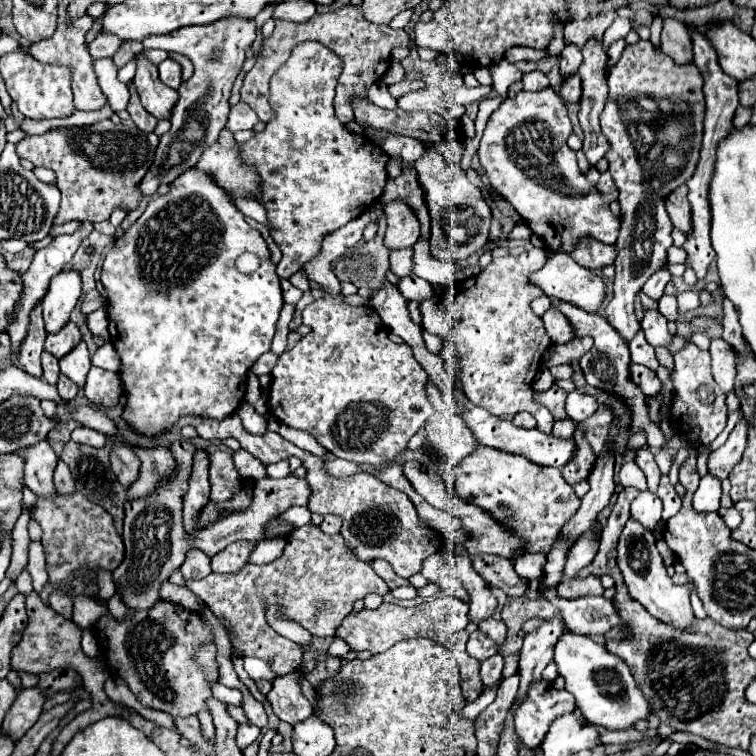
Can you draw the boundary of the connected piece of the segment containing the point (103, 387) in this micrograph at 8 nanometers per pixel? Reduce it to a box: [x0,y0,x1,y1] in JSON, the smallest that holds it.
[84,368,123,408]

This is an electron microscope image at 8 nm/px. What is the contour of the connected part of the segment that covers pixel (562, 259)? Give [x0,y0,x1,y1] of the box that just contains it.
[530,252,604,312]

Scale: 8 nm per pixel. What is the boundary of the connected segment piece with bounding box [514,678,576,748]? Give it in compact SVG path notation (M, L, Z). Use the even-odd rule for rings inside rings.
M538 680L538 684L530 684L530 692L526 692L526 700L514 710L514 726L518 738L528 748L538 748L550 728L550 724L566 712L572 712L574 696L566 690L556 690L548 680Z

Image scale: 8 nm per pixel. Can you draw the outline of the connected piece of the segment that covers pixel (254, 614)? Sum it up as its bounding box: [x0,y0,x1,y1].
[188,524,390,676]

